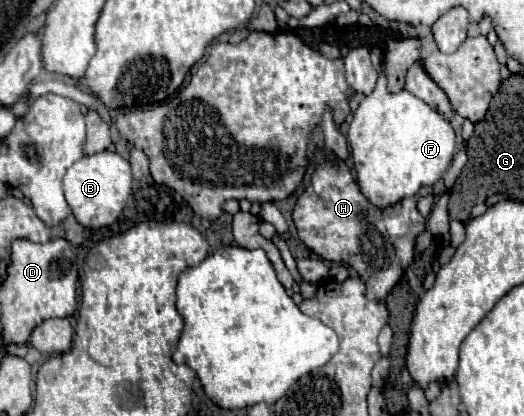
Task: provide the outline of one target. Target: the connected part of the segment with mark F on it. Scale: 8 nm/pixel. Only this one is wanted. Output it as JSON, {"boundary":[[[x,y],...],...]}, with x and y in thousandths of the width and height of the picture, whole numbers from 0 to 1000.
{"boundary":[[[708,118],[708,147],[723,163],[716,216],[685,245],[666,298],[662,337],[681,409],[689,462],[723,500],[739,500],[769,476],[800,462],[807,447],[826,447],[861,394],[868,370],[868,313],[834,260],[796,240],[777,216],[746,226],[731,168],[731,123]]]}

